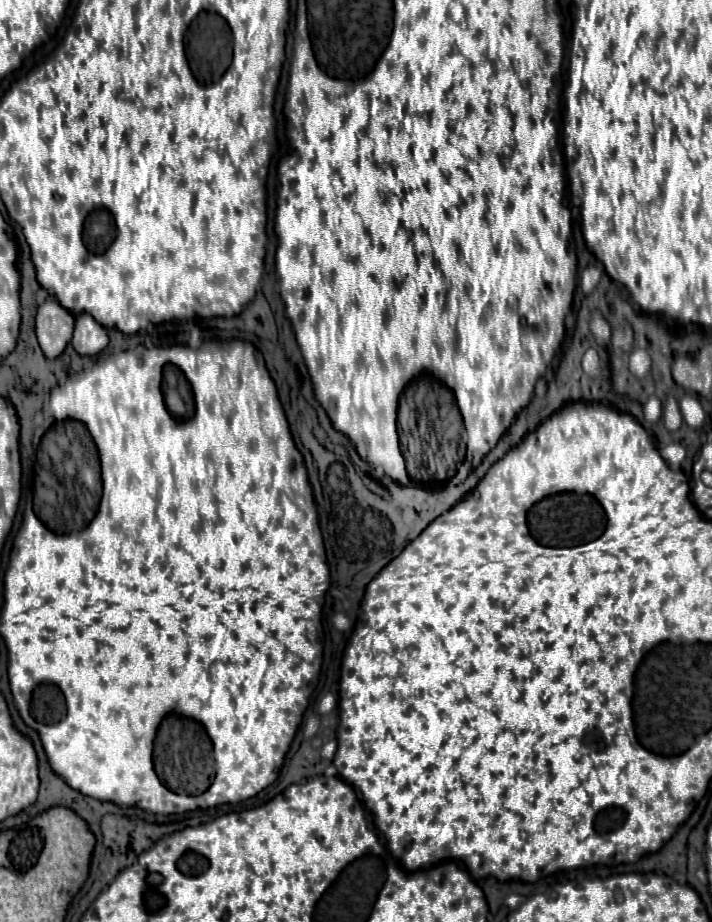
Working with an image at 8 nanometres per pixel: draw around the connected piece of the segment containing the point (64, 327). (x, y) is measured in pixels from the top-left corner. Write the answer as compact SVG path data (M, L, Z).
M54 297L46 299L38 307L36 335L48 359L56 359L66 349L66 345L72 339L74 323L74 315L68 309L64 309Z

